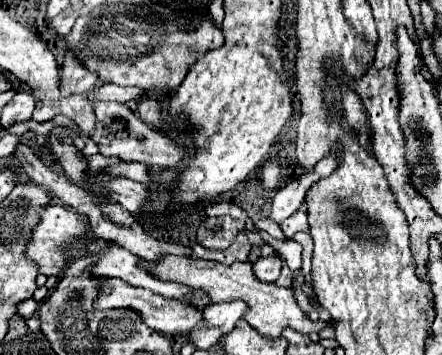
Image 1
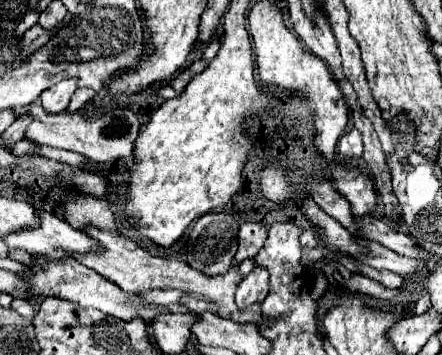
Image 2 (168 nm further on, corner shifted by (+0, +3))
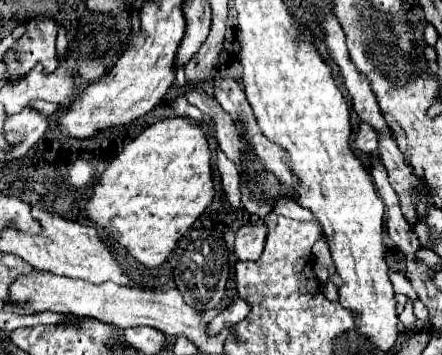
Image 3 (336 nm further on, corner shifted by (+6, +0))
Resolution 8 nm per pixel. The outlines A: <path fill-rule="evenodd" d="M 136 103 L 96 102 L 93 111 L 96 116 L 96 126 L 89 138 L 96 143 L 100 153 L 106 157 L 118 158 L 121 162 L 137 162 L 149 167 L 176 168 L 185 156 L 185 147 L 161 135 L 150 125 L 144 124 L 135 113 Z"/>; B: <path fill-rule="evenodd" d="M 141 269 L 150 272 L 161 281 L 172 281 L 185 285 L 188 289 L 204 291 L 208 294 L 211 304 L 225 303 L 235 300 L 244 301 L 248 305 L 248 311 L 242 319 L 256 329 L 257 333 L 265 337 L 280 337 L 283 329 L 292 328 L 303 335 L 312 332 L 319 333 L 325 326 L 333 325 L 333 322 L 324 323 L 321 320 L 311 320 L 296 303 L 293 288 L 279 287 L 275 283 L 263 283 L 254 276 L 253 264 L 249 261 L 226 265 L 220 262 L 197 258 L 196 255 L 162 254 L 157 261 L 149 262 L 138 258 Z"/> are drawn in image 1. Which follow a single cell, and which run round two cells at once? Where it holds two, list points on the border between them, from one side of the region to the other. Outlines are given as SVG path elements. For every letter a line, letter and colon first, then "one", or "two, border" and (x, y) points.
A: one
B: one

